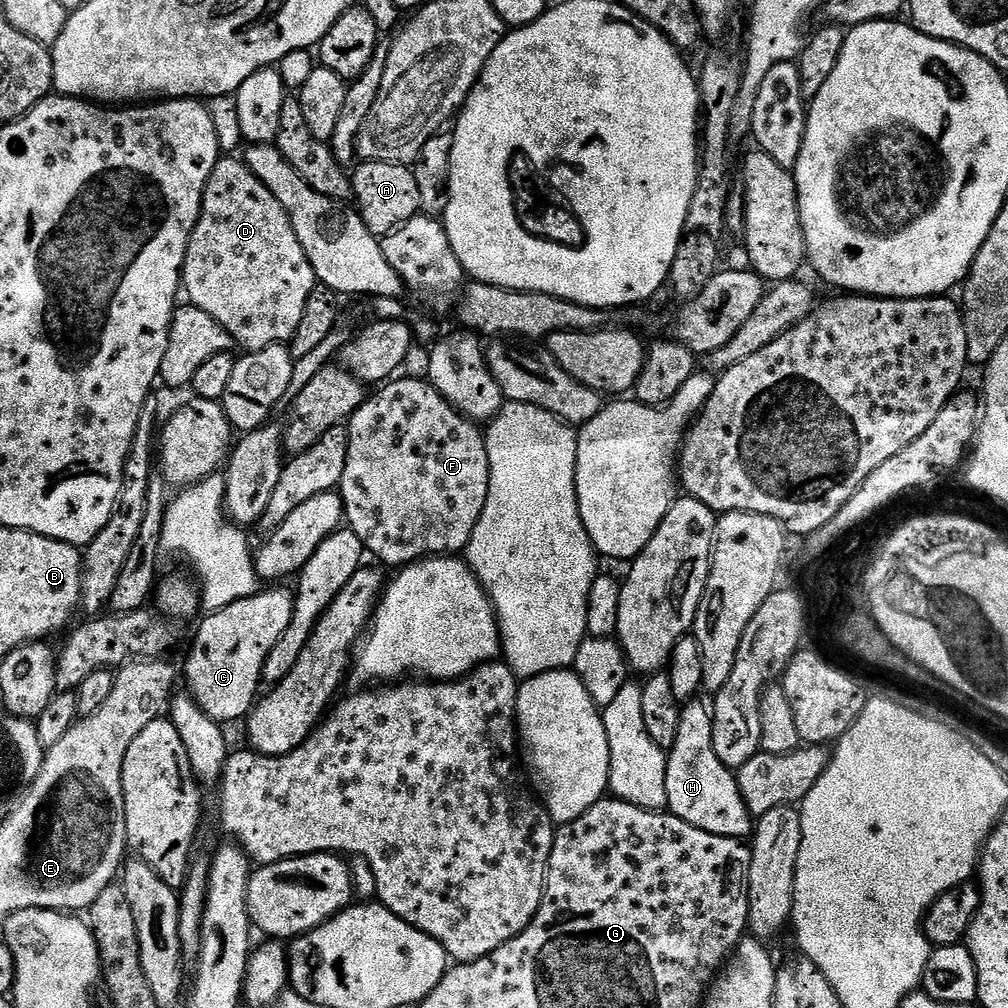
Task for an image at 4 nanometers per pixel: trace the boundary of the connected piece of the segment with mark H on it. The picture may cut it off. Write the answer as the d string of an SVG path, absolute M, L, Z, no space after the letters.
M700 698L689 700L681 707L678 738L674 738L674 746L667 749L667 811L682 818L682 822L690 822L690 826L701 826L706 822L714 834L744 840L754 831L754 817L742 798L736 772L722 766L718 754L714 754L712 709L702 701Z

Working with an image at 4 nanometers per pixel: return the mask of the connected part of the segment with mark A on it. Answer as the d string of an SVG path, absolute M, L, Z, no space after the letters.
M366 160L355 165L354 204L364 224L378 238L389 236L420 212L420 191L411 167L381 160Z

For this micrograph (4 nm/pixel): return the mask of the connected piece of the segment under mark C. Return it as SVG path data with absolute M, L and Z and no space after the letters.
M272 586L269 592L257 591L255 596L242 598L230 606L217 612L207 613L192 640L192 649L188 652L188 661L182 668L182 680L188 683L187 695L198 702L198 706L211 720L225 722L224 720L243 721L252 711L263 681L263 666L266 658L274 649L274 644L282 638L286 628L291 624L295 610L295 595L288 586Z

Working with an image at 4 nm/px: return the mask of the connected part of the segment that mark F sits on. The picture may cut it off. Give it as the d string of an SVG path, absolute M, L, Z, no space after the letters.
M393 379L379 389L377 396L369 395L363 406L347 421L348 453L346 454L346 470L342 470L340 497L344 499L344 514L346 524L364 544L365 553L370 557L377 556L381 565L389 564L392 570L399 570L407 565L415 564L430 556L451 556L460 554L467 549L470 538L474 534L474 526L478 526L478 518L482 518L482 510L486 506L486 494L490 486L490 466L488 451L484 445L485 433L475 428L477 426L463 413L453 408L452 404L439 393L439 390L427 379L400 380Z

